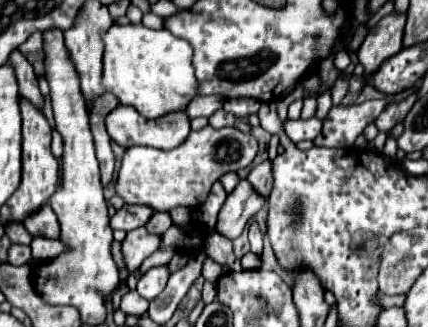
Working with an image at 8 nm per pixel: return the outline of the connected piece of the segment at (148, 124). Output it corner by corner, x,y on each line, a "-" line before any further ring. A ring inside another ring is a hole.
123,104
119,108
115,108
113,112
109,112
109,116
105,118
105,128
107,128
107,134
111,136
111,140
123,148
153,146
153,148
161,148
161,150
177,148
179,144
183,144
183,140
187,140
187,136
191,132
189,118
185,112
173,112
171,116
163,116
159,120
147,120
147,118
139,116
139,112
135,112
135,108
123,106

